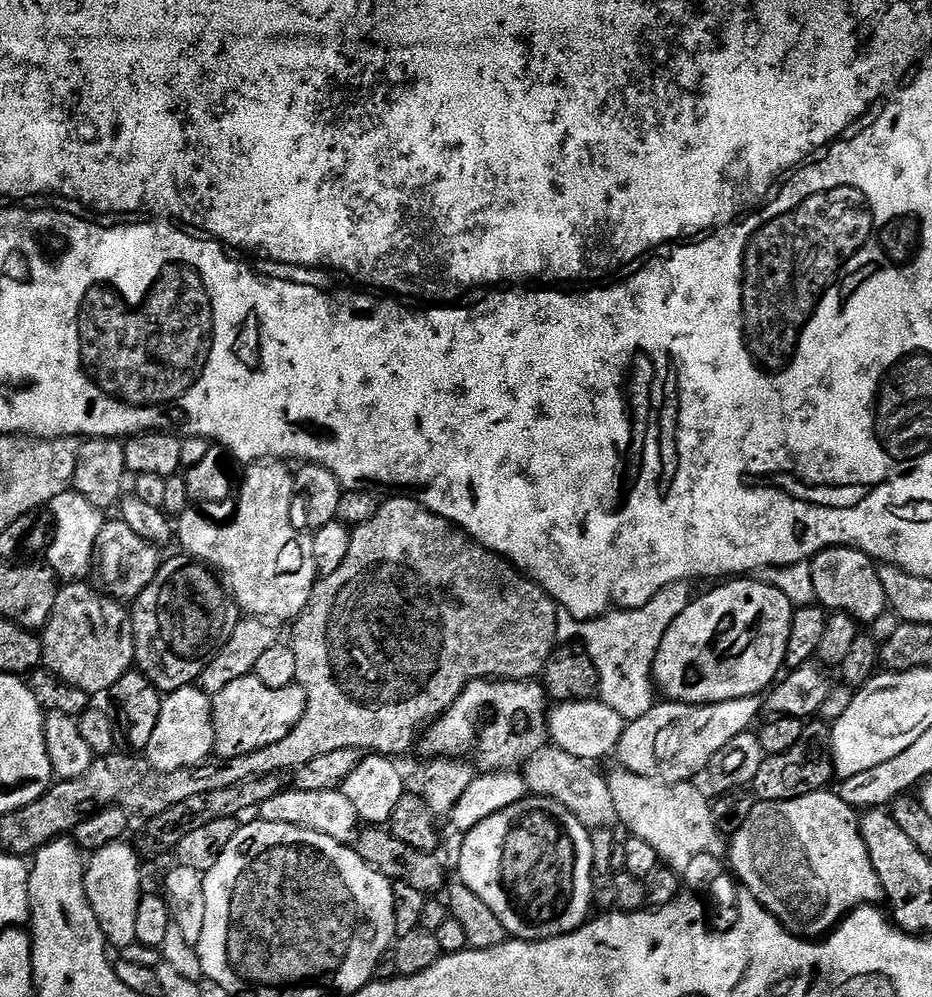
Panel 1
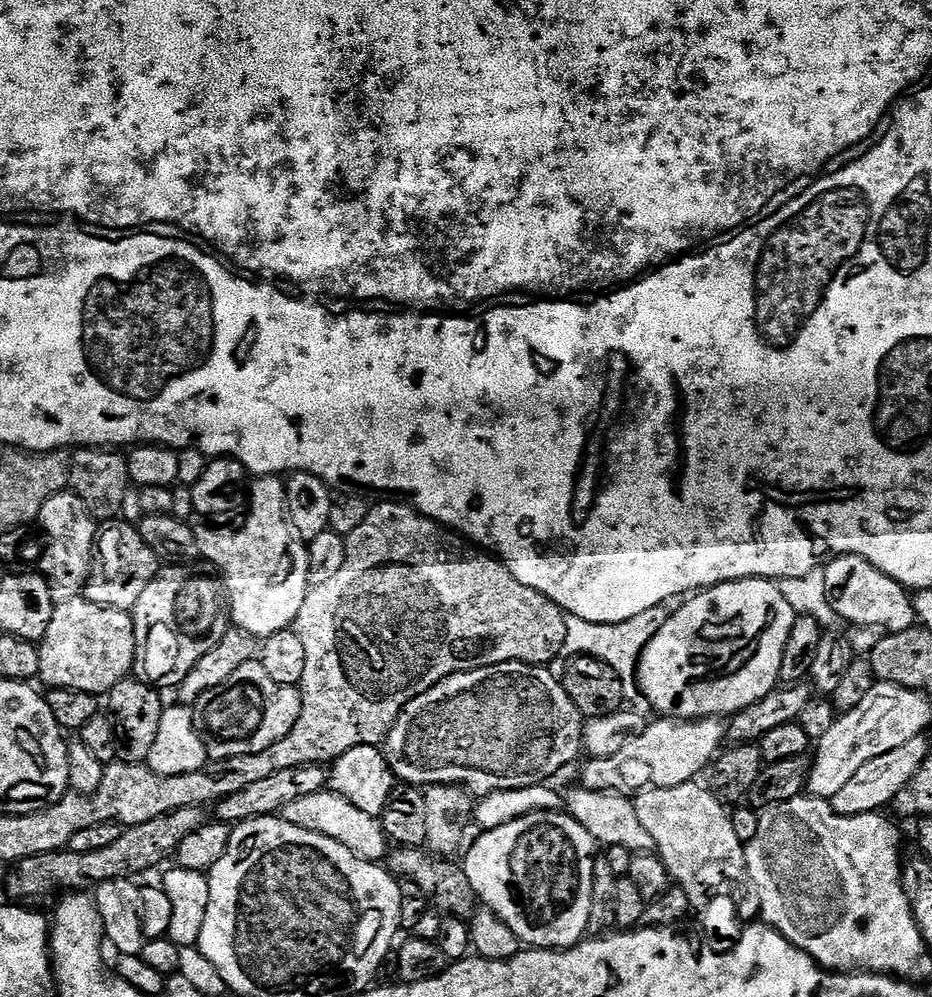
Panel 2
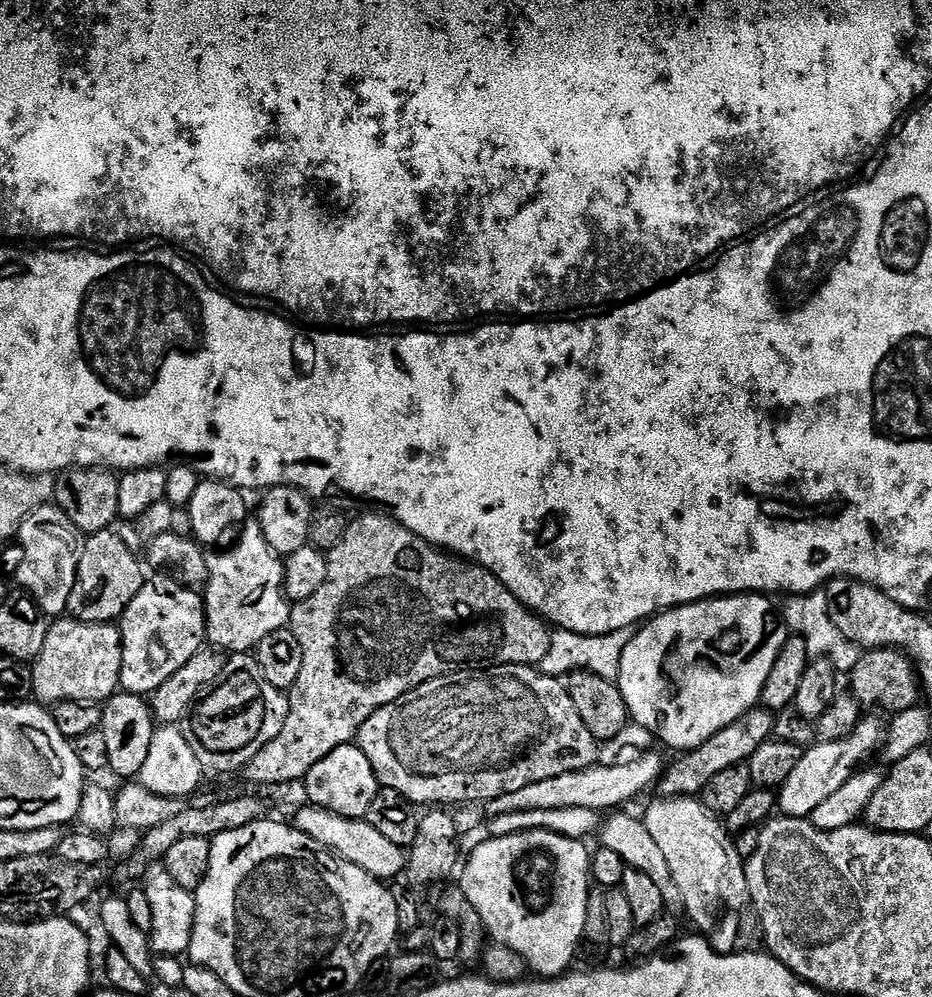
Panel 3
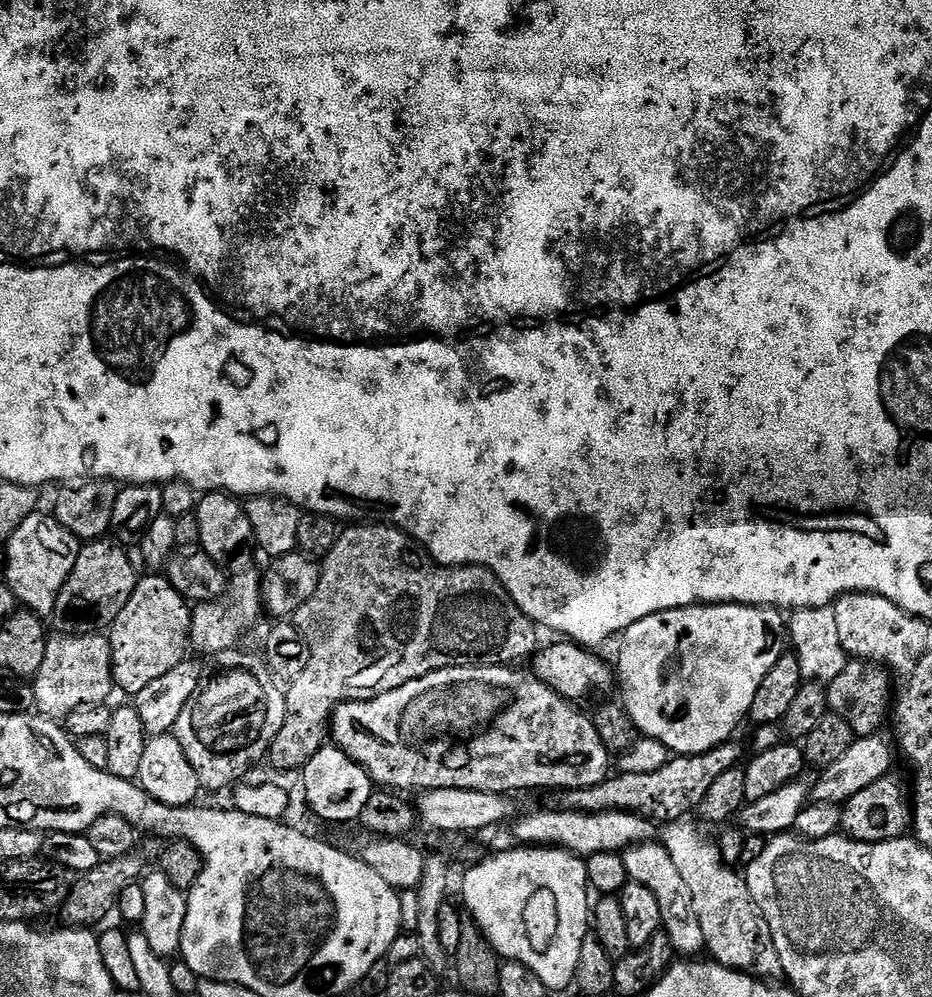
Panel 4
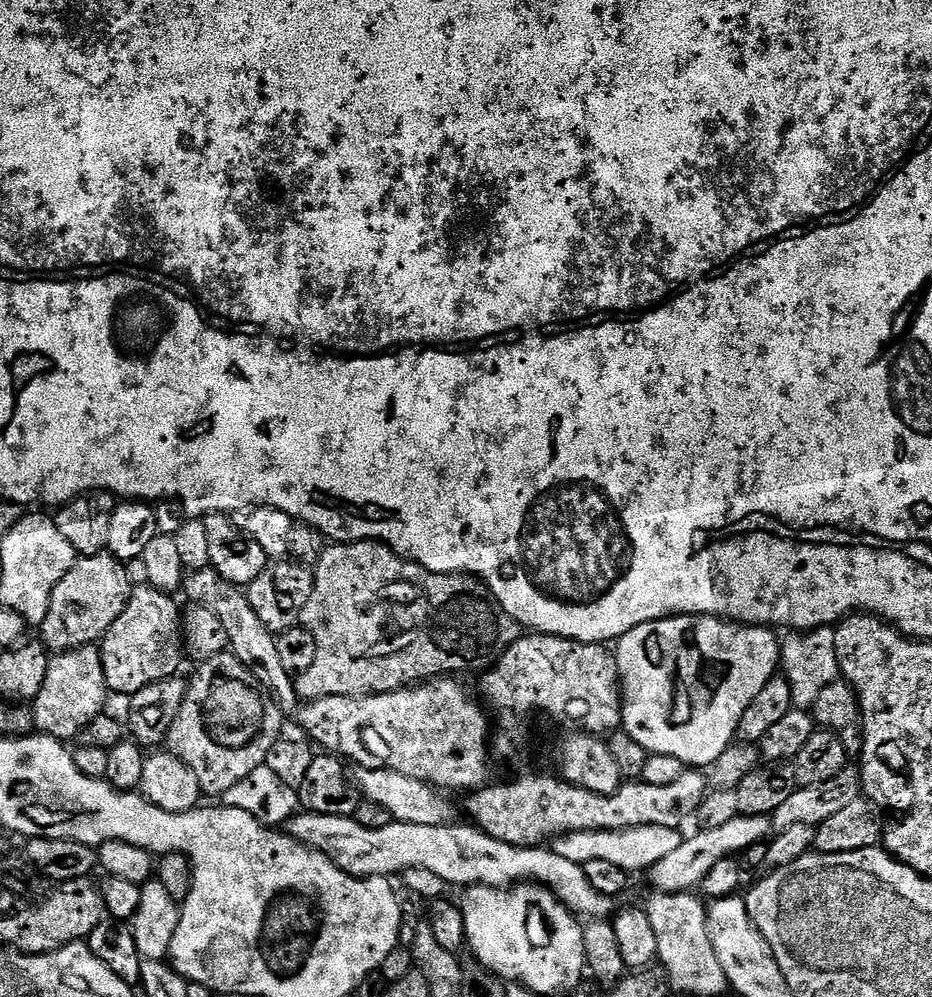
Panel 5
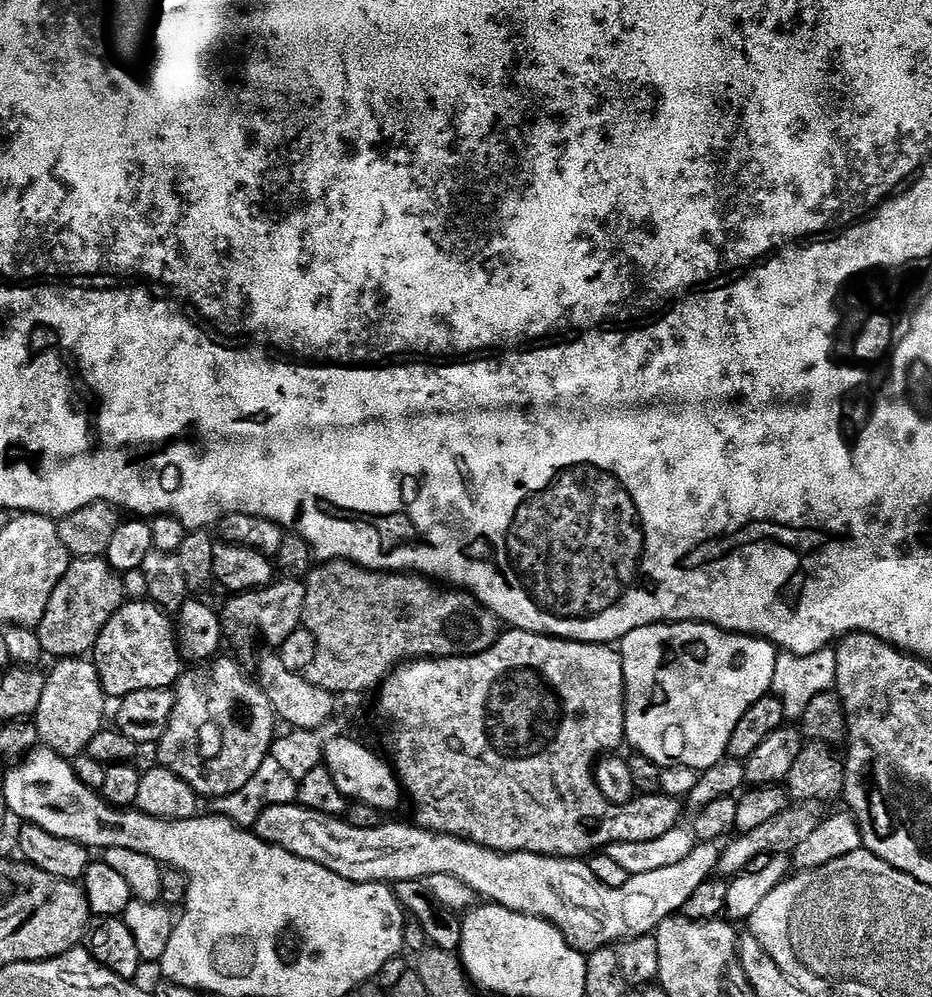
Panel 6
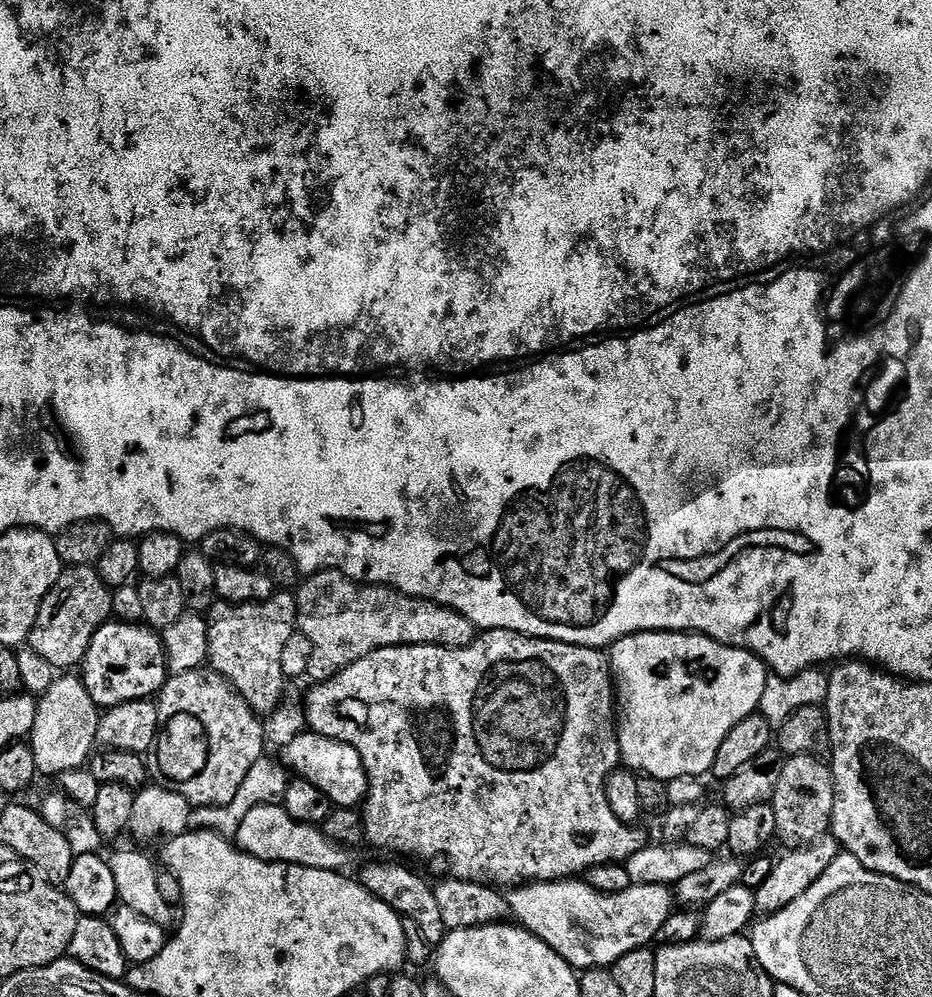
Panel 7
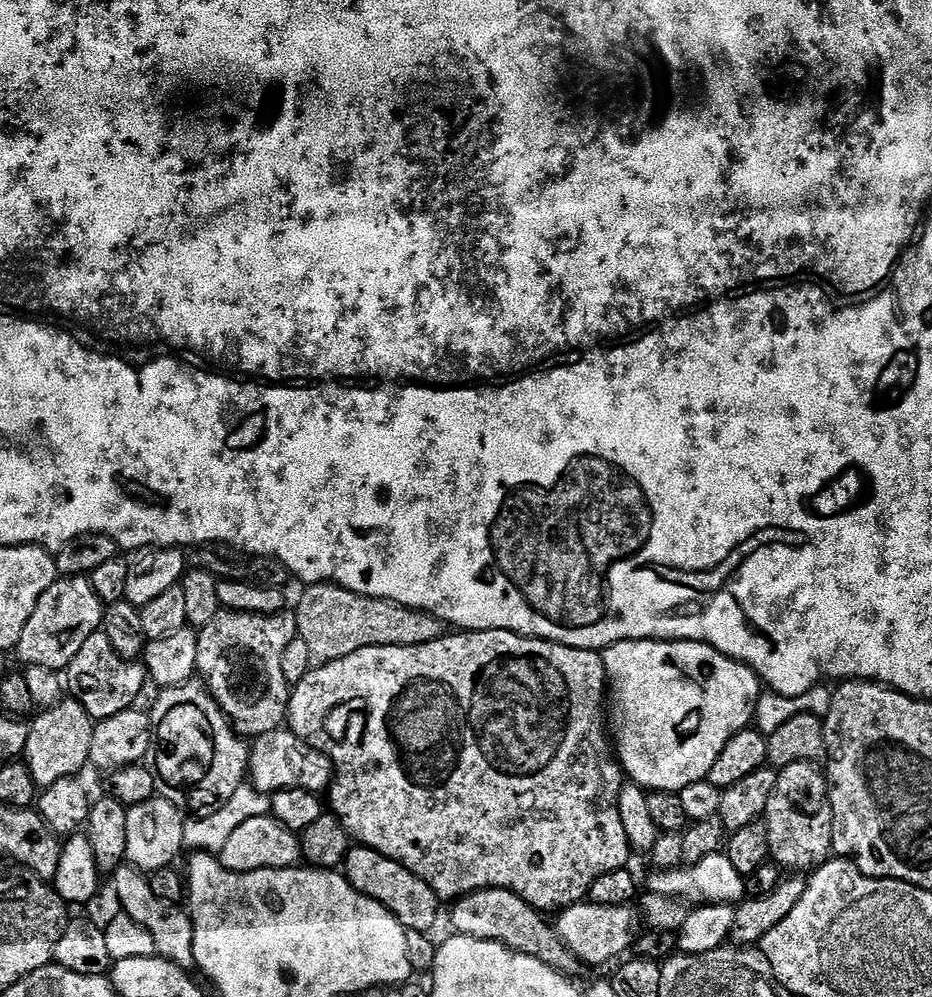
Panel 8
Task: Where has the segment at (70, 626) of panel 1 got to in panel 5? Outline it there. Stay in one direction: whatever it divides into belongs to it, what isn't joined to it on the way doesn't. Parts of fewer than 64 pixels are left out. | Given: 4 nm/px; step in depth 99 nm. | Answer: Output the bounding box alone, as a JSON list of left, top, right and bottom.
[31,647,110,742]

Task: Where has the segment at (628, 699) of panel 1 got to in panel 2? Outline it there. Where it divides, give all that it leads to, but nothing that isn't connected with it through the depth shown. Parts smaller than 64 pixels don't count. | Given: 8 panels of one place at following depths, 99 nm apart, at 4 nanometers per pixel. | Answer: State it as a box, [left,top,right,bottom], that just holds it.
[561,605,669,697]

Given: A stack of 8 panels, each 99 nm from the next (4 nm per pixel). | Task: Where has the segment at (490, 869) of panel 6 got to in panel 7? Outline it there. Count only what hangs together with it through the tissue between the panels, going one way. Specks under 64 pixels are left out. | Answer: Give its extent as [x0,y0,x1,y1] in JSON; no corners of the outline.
[234,803,674,970]

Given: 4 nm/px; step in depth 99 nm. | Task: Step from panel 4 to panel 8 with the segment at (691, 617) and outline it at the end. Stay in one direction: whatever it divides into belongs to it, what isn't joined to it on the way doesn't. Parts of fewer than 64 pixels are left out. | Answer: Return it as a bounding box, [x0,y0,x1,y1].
[603,640,762,794]

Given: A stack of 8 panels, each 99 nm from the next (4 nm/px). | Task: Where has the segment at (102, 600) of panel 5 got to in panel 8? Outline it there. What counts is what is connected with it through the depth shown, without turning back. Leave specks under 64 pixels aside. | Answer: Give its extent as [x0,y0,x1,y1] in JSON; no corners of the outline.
[14,576,106,672]

